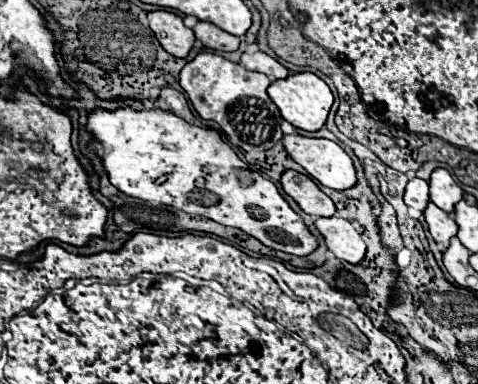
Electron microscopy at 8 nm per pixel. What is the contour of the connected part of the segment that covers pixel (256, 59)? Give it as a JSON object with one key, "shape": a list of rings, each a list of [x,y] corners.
{"shape":[[[244,52],[242,54],[242,66],[246,70],[254,70],[254,72],[262,72],[266,74],[270,80],[280,80],[280,78],[286,78],[288,76],[288,70],[272,56],[268,56],[266,52]]]}

